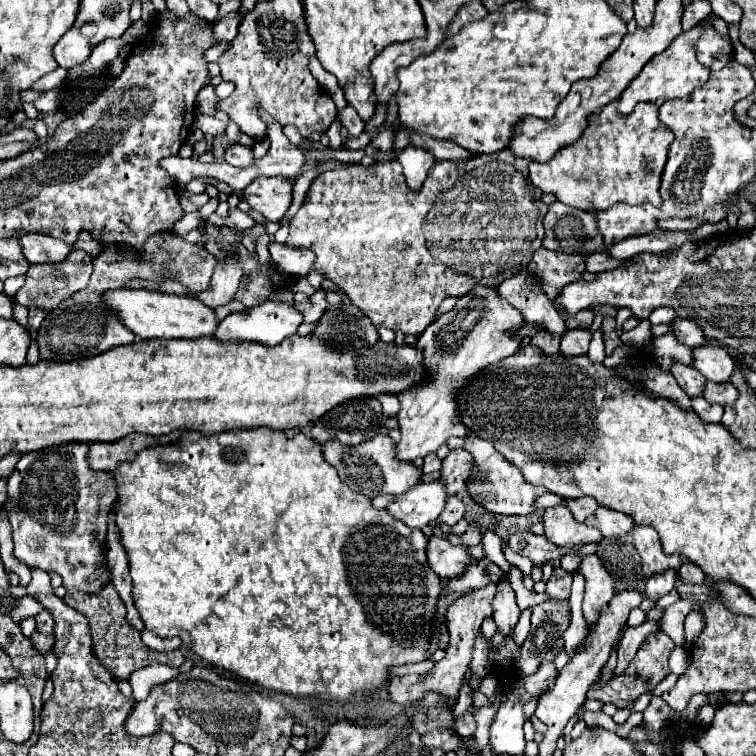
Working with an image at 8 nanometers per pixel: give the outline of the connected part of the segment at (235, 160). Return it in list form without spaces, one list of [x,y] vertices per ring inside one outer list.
[[[234,143],[226,149],[226,161],[238,169],[244,169],[244,167],[250,167],[254,163],[254,153],[250,147]]]

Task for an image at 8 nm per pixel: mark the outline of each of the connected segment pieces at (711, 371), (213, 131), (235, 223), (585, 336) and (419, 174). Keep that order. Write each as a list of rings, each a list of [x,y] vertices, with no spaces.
[[[708,345],[708,347],[694,349],[694,367],[708,381],[724,383],[724,381],[730,381],[734,369],[736,369],[736,361],[728,351],[720,349],[716,345]]]
[[[196,115],[196,125],[198,125],[198,129],[202,129],[202,133],[206,137],[218,137],[226,129],[226,123],[212,115]]]
[[[230,207],[229,212],[227,217],[220,217],[220,225],[226,224],[232,229],[251,228],[254,226],[254,220],[238,207]]]
[[[570,329],[562,337],[560,353],[562,355],[586,355],[588,343],[590,343],[590,331],[588,329]]]
[[[406,147],[402,153],[400,153],[400,165],[404,169],[404,177],[406,177],[406,185],[412,189],[412,191],[418,191],[434,163],[432,155],[428,155],[428,151],[424,149],[418,149],[418,147]]]

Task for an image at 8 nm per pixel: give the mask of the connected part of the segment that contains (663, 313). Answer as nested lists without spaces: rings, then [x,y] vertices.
[[[658,307],[649,316],[649,321],[652,325],[667,324],[676,317],[674,310],[670,307]]]

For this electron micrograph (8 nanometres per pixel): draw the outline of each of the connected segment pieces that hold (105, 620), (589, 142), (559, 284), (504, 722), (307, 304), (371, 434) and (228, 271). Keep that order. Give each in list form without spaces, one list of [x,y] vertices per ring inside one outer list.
[[[112,583],[104,585],[98,593],[82,593],[82,591],[76,591],[76,589],[68,589],[68,593],[64,597],[64,601],[70,607],[74,607],[80,613],[84,613],[84,617],[88,619],[90,633],[92,633],[92,649],[94,649],[94,655],[98,657],[98,661],[116,679],[122,679],[122,681],[128,681],[130,675],[136,669],[146,667],[150,663],[166,663],[166,665],[172,665],[172,667],[180,667],[184,663],[182,651],[176,649],[174,653],[160,653],[160,651],[148,649],[142,643],[140,633],[126,621],[124,613],[118,613],[118,599],[120,599],[120,595],[116,593],[116,589],[114,589]]]
[[[618,99],[604,105],[588,119],[586,129],[572,145],[562,147],[548,163],[530,163],[530,181],[544,193],[554,193],[562,203],[580,209],[608,209],[624,201],[630,205],[660,205],[660,171],[666,163],[672,133],[658,119],[656,103],[636,105],[630,115],[618,111]]]
[[[544,247],[534,253],[534,259],[528,265],[528,275],[536,279],[536,283],[542,287],[542,291],[550,301],[556,299],[556,295],[564,285],[578,281],[582,273],[584,273],[582,255],[572,255],[570,263],[570,255],[548,251]]]
[[[544,663],[540,665],[540,669],[534,673],[534,675],[528,675],[528,677],[518,677],[512,687],[500,697],[500,709],[496,713],[496,719],[490,727],[490,745],[492,745],[492,751],[496,755],[500,753],[514,753],[514,755],[520,755],[524,753],[524,745],[526,745],[526,739],[524,739],[524,705],[532,699],[538,699],[540,695],[544,695],[556,681],[558,677],[558,669],[556,669],[554,663]]]
[[[320,289],[308,301],[296,303],[296,309],[304,315],[304,323],[316,323],[326,307],[328,307],[328,303],[324,299],[324,291],[320,291]]]
[[[376,397],[350,399],[322,415],[312,427],[312,439],[320,445],[340,441],[344,445],[360,445],[374,439],[384,427],[386,417]]]
[[[216,265],[216,271],[210,279],[210,287],[198,293],[196,297],[202,303],[208,303],[208,307],[226,305],[234,299],[243,274],[239,266]]]

